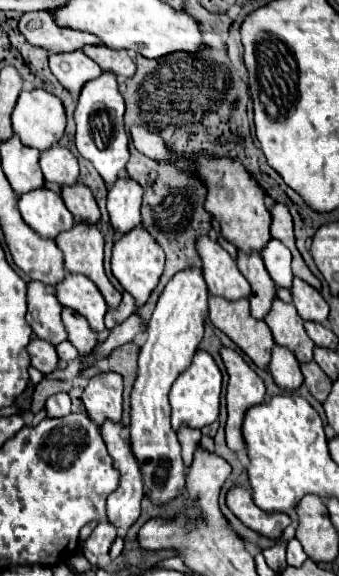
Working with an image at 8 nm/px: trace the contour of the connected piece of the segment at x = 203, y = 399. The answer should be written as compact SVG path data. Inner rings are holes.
M197 350L191 366L175 380L175 384L171 388L171 394L169 394L171 408L173 408L173 412L171 412L171 426L173 426L175 432L181 426L203 428L203 426L213 424L217 420L217 416L219 416L221 380L223 380L223 376L221 376L215 360L207 352Z

